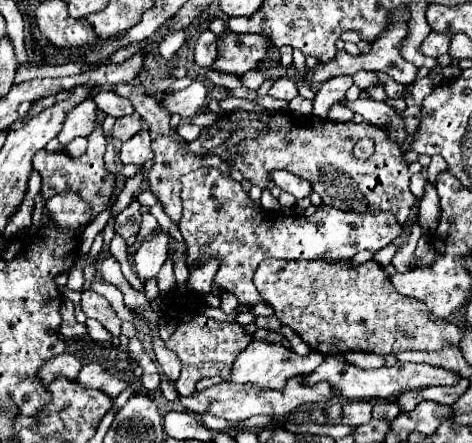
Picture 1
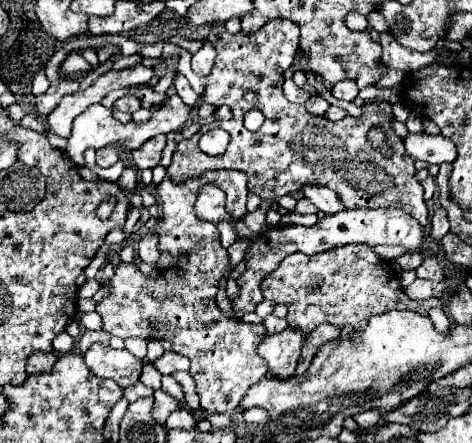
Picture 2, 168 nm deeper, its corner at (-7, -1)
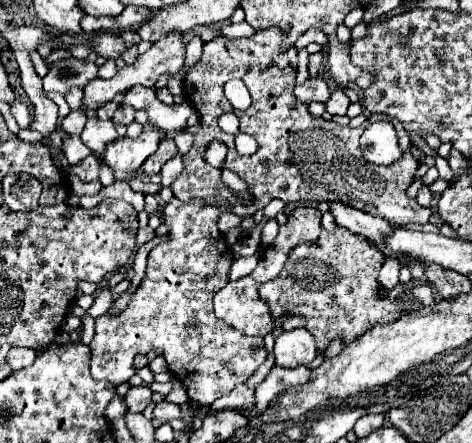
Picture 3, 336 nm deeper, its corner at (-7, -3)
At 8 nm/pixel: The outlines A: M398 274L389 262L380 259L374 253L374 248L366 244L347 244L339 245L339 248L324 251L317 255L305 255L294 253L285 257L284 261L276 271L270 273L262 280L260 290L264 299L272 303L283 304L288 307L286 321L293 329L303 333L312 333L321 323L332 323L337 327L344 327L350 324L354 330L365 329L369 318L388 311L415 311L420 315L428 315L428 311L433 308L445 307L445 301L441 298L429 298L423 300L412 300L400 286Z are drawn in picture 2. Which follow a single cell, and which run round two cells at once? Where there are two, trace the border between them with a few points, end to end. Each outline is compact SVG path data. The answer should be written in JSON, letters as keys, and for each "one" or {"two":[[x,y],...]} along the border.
{"A":"one"}

